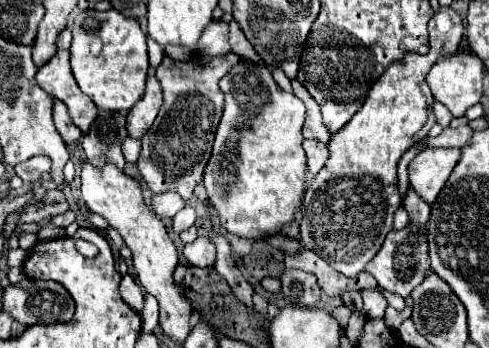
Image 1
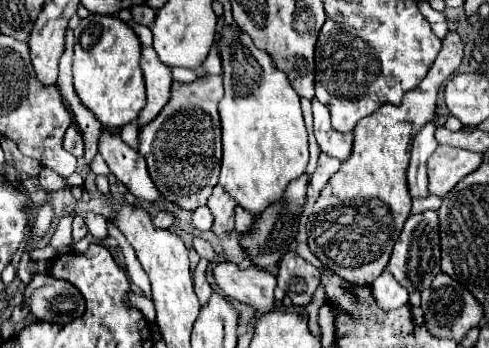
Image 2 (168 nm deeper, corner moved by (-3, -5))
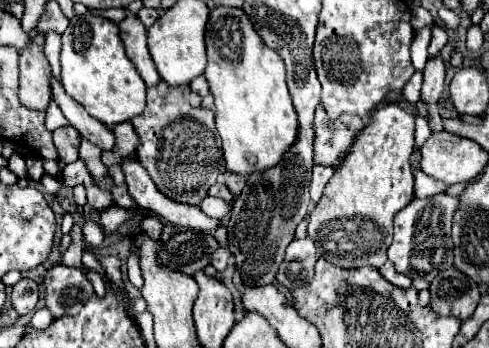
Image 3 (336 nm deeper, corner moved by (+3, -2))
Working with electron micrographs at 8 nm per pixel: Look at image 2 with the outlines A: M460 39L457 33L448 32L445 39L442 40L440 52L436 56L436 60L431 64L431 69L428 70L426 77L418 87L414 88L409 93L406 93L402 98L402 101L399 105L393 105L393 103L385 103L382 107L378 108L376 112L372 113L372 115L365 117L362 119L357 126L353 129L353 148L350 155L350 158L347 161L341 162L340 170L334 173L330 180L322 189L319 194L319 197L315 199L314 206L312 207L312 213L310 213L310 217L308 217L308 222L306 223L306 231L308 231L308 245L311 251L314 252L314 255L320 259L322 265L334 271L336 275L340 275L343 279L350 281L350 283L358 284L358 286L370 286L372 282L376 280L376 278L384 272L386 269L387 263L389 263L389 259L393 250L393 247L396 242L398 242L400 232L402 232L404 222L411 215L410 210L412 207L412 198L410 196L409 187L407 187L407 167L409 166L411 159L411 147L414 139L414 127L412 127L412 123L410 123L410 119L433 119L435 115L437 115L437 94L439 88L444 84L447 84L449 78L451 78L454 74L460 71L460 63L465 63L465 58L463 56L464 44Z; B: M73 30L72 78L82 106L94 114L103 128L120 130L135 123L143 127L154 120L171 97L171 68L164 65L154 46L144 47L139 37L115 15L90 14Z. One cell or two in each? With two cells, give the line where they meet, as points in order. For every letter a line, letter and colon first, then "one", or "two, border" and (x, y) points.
A: one
B: two, border (143, 46), (139, 57), (139, 67), (144, 82), (146, 101), (137, 116), (137, 123)

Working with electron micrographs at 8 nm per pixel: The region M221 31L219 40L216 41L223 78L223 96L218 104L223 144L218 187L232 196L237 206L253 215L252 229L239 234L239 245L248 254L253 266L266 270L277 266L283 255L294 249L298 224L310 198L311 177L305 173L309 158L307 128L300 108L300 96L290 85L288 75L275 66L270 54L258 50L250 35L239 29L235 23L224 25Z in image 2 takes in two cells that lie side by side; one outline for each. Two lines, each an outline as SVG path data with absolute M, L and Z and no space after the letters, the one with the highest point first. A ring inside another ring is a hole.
M235 23L224 25L221 31L219 40L216 41L223 78L223 96L218 104L223 144L218 187L232 196L237 206L246 209L253 216L258 216L285 194L292 179L305 173L309 158L307 128L300 108L300 96L290 85L288 75L275 66L270 54L258 50L250 35L239 29Z
M302 173L297 179L292 179L286 187L285 194L277 199L273 206L269 206L261 215L253 216L252 229L239 234L239 245L248 254L248 259L252 261L253 266L261 270L277 266L283 255L288 250L294 249L296 243L294 237L298 233L298 224L310 198L310 180L311 177L308 177L306 173Z

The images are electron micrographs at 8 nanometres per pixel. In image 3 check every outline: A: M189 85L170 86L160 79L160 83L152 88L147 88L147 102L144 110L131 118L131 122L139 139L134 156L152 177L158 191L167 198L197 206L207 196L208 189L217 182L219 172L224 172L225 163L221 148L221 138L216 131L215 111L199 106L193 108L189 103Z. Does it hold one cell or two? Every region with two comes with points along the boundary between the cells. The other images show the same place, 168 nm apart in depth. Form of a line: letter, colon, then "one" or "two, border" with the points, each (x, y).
A: one

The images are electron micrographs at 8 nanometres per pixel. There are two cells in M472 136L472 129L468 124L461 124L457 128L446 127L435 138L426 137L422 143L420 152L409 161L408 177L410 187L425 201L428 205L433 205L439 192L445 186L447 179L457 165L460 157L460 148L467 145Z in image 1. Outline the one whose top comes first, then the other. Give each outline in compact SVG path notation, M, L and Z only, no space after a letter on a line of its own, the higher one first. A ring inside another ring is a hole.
M461 124L457 128L446 127L435 138L426 137L422 143L423 148L462 148L467 145L472 136L472 129L468 124Z
M423 148L409 161L410 187L428 205L433 205L439 192L457 165L460 148Z

